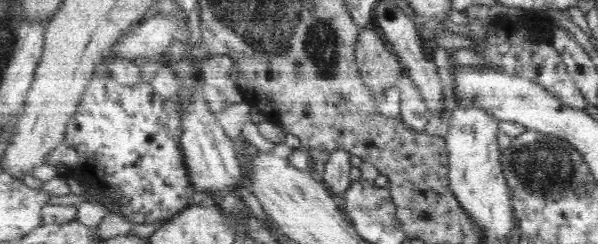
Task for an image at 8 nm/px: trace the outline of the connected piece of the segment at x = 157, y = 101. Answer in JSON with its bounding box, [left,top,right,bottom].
[45,73,193,224]

